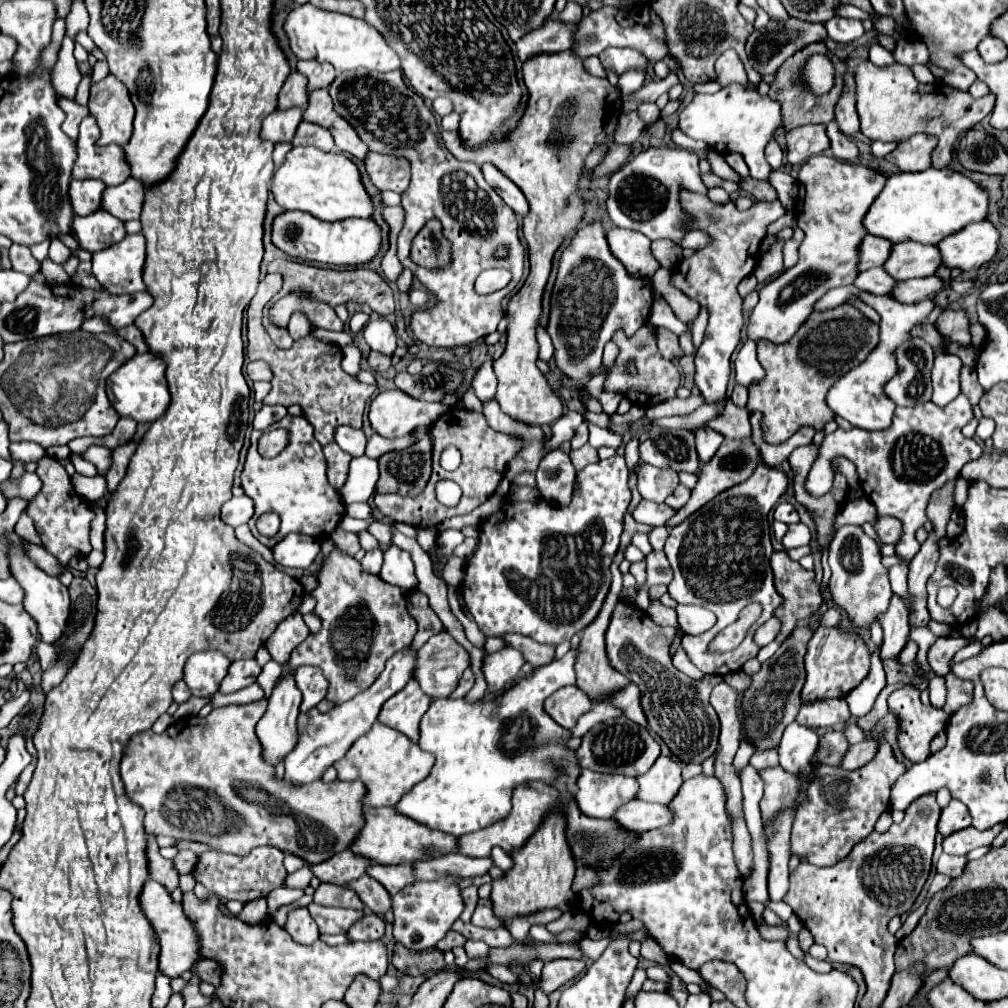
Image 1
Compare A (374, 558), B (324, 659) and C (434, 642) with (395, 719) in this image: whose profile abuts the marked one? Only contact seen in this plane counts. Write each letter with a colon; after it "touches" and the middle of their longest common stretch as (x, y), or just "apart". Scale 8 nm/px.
A: apart
B: apart
C: touches (421, 689)

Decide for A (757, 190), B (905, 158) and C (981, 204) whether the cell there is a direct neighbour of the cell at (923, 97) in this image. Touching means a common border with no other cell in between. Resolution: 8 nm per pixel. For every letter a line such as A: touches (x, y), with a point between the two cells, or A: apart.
A: apart
B: touches (925, 134)
C: touches (939, 168)

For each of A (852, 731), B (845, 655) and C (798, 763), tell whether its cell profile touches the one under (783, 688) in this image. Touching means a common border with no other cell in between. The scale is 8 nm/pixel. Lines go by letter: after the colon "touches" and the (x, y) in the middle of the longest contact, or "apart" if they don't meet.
A: apart
B: touches (804, 666)
C: touches (783, 733)

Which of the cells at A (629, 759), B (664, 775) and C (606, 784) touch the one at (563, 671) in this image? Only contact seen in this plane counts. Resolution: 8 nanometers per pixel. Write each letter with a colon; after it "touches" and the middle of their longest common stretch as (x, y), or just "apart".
A: touches (578, 760)
B: apart
C: touches (576, 780)

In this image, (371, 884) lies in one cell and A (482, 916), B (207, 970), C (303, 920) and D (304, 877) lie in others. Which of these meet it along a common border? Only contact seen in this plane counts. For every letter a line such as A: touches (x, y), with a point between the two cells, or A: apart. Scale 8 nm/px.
A: apart
B: apart
C: apart
D: apart

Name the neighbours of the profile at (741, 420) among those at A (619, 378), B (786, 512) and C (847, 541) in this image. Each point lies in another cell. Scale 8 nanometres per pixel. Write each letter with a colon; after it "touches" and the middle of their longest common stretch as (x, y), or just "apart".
A: apart
B: apart
C: apart

